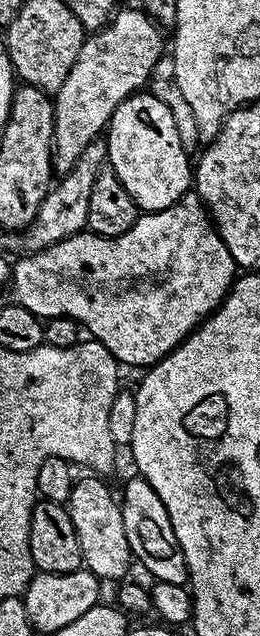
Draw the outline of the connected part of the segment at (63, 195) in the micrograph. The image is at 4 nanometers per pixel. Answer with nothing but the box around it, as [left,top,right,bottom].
[21,139,107,250]

